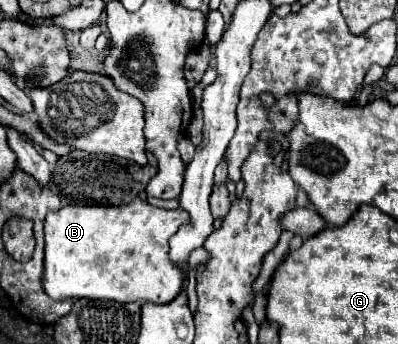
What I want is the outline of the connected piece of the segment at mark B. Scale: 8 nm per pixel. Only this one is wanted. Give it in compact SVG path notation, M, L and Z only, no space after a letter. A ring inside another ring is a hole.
M133 199L129 205L69 205L57 213L49 213L45 221L45 293L53 299L105 299L105 301L143 301L165 305L183 289L185 273L169 259L169 237L181 225L189 223L189 213L181 207L159 209L143 199Z

